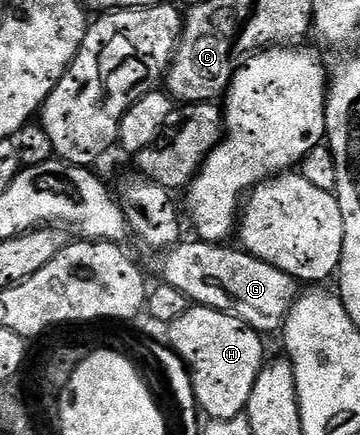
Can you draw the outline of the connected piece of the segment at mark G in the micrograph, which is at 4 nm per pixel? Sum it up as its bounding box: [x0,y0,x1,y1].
[162,238,297,334]

